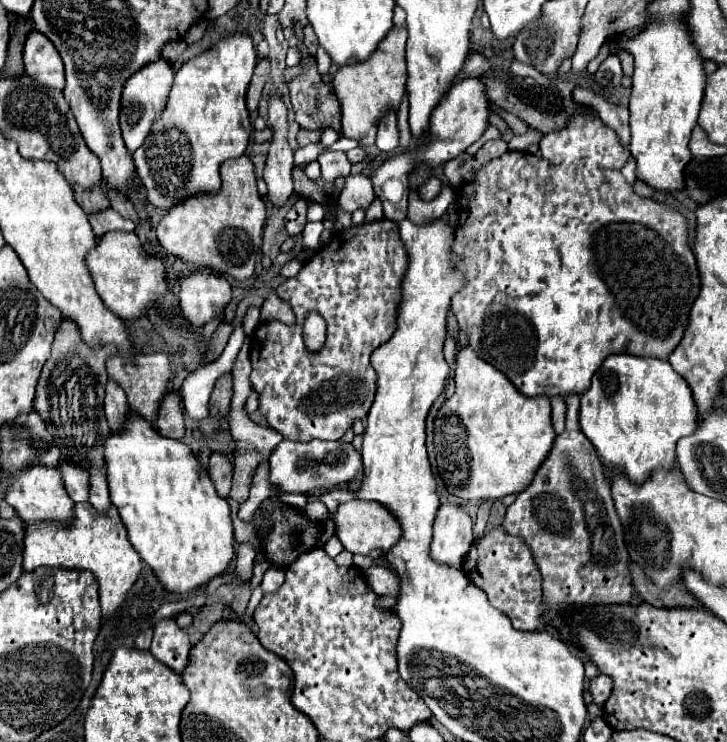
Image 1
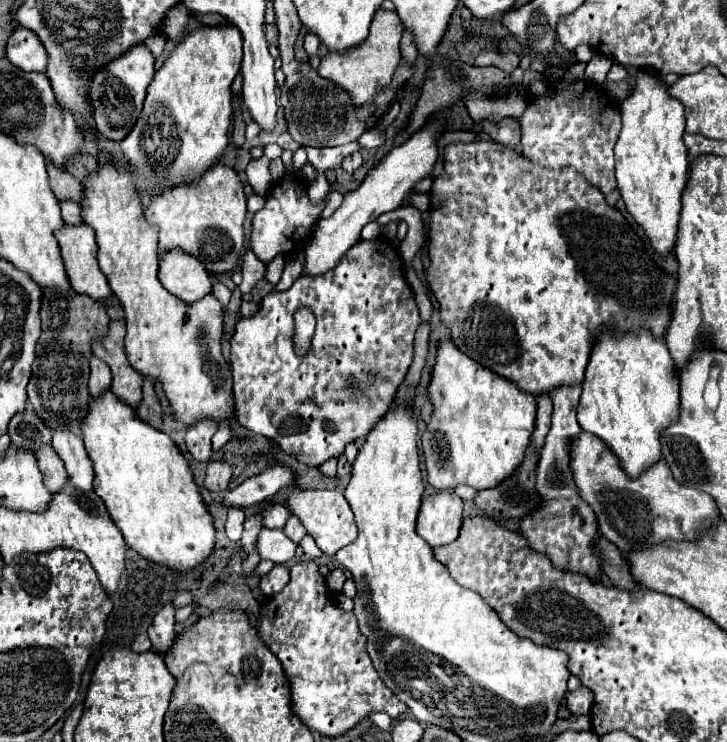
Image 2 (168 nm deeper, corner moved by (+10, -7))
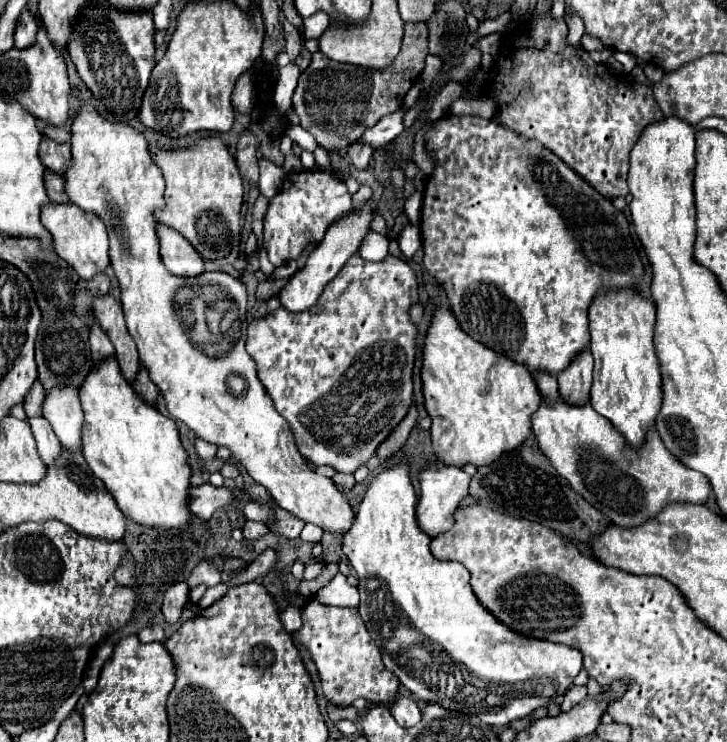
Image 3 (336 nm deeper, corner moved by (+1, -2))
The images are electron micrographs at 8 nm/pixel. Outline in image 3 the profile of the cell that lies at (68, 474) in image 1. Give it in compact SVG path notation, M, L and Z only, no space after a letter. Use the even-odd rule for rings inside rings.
M30 417L28 423L32 427L32 433L34 433L34 439L36 439L36 449L38 449L40 459L46 465L52 463L60 455L62 445L60 445L58 437L54 435L50 423L44 417Z

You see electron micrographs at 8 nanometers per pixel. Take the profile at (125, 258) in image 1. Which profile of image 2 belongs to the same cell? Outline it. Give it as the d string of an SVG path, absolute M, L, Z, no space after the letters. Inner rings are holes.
M87 224L77 228L61 228L55 232L69 282L77 294L85 294L95 302L105 302L113 296L105 274L97 264L97 240Z

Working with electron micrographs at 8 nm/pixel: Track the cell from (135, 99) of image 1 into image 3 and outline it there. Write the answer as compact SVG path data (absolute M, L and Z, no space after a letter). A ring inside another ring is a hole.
M86 1L82 3L82 15L78 17L76 27L68 39L68 55L72 57L80 79L92 91L94 99L118 121L136 125L140 113L140 101L148 87L150 73L154 69L154 23L150 11L114 11L106 1Z

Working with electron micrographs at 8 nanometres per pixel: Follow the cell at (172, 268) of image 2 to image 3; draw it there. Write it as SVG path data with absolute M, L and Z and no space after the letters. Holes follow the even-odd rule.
M158 223L158 243L162 263L170 273L180 277L194 277L204 271L202 257L186 239L182 239L178 231Z

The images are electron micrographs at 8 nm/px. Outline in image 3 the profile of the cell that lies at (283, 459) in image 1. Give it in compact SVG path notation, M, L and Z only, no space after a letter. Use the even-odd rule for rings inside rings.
M210 483L190 487L190 493L188 493L188 509L204 525L208 525L208 521L212 519L216 509L232 505L232 503L234 503L234 495L230 489L214 487Z

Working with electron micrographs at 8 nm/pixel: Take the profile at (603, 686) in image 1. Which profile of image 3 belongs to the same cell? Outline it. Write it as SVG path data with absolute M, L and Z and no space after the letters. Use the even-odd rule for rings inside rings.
M572 685L568 691L566 691L566 695L564 695L564 701L560 703L560 709L566 713L566 711L570 711L574 705L578 705L584 697L588 695L588 691L586 691L586 687L576 687L576 685Z

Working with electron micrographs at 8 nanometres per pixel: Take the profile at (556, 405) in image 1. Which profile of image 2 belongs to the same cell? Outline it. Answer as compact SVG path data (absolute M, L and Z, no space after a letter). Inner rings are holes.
M549 394L537 396L537 426L535 426L535 432L533 432L533 438L531 438L531 444L537 450L543 448L545 436L551 428L551 412L553 412L553 404L551 404Z

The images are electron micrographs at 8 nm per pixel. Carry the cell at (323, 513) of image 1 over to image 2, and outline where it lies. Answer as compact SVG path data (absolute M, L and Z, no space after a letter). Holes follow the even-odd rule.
M291 516L291 518L287 520L287 524L285 524L283 532L285 532L285 534L287 534L295 544L299 544L299 540L307 534L307 532L305 532L305 526L303 526L303 524L299 524L299 520L297 520L295 516Z

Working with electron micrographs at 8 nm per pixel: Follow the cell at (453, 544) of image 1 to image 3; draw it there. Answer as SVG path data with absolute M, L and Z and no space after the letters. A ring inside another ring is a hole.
M430 463L418 473L418 479L420 479L420 501L416 507L416 521L418 521L418 527L426 535L436 537L454 525L454 511L458 509L460 499L468 495L470 477L460 467L452 467L444 463Z

